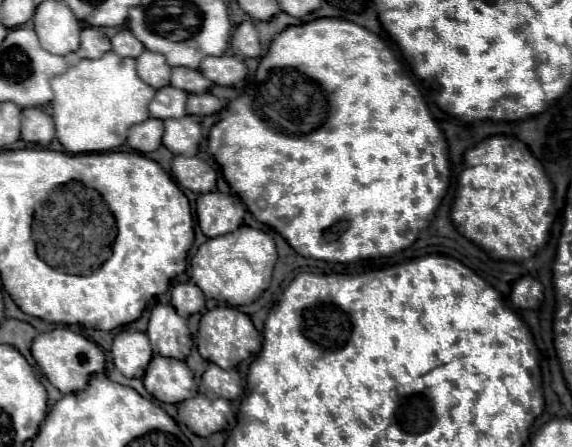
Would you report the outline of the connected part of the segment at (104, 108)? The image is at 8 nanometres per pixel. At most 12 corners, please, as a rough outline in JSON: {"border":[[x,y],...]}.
{"border":[[113,51],[51,79],[67,153],[111,151],[155,89]]}

